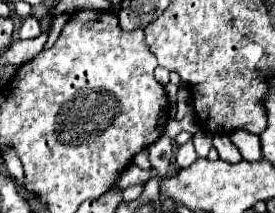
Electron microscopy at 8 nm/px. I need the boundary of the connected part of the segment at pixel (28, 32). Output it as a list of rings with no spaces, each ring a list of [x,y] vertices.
[[[26,18],[18,30],[18,38],[36,38],[42,34],[42,26],[36,18]]]

